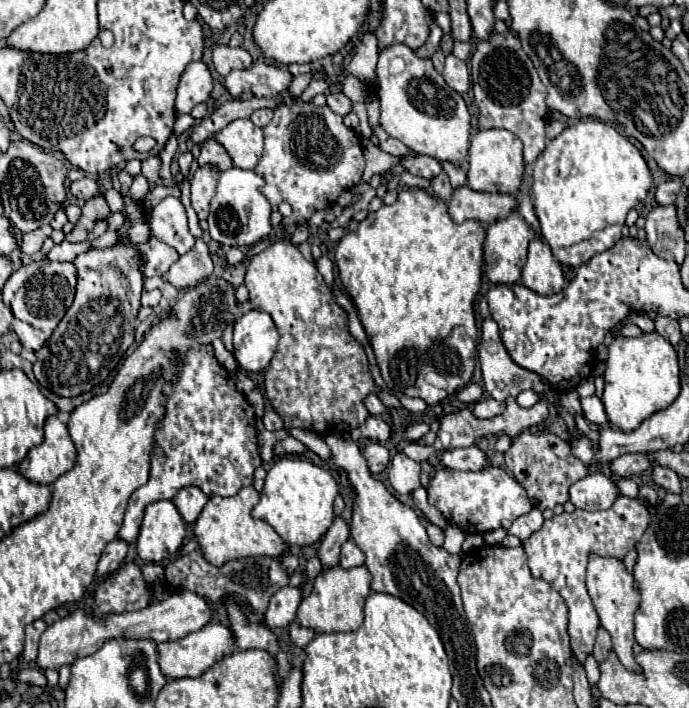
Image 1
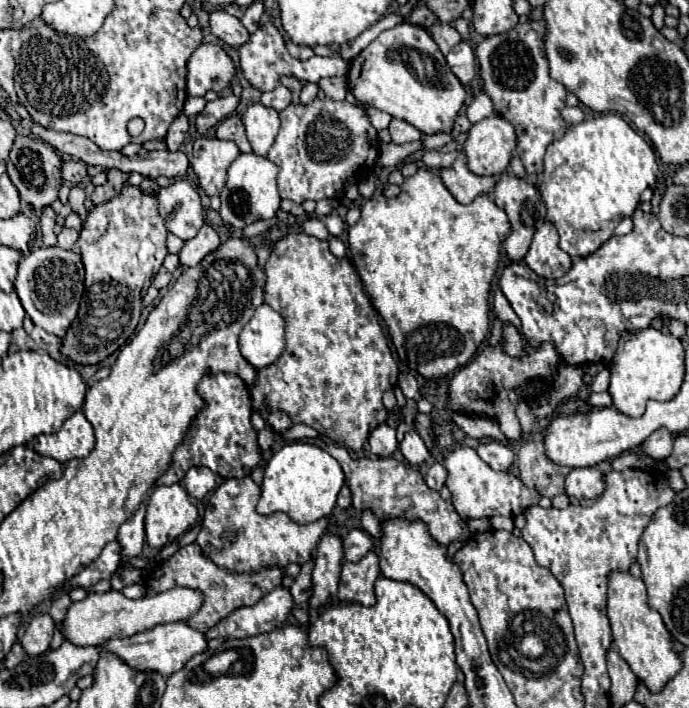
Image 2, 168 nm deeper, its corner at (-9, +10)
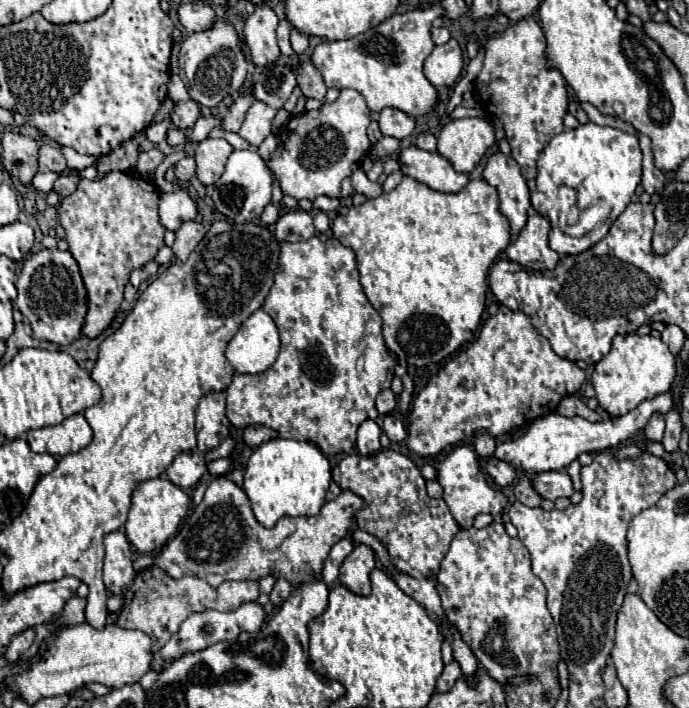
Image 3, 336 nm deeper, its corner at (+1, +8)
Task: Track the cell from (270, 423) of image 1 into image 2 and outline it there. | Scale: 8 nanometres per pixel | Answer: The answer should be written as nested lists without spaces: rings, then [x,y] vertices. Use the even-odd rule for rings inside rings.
[[[272,412],[272,414],[268,414],[266,422],[268,422],[268,426],[272,426],[274,432],[280,432],[280,434],[292,428],[292,420],[284,412]]]

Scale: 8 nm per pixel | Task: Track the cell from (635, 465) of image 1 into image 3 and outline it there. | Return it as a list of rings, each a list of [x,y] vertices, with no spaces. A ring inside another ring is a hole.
[[[654,414],[644,428],[644,438],[648,442],[662,442],[662,436],[664,436],[664,416]]]

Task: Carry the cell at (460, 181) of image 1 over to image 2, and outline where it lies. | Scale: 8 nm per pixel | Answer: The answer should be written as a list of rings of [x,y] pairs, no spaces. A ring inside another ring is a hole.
[[[367,108],[368,112],[370,112],[370,120],[372,120],[372,124],[374,124],[374,128],[378,128],[378,130],[384,130],[384,128],[388,128],[388,124],[390,124],[390,120],[392,120],[392,116],[390,114],[386,114],[386,112],[378,112],[376,108]]]

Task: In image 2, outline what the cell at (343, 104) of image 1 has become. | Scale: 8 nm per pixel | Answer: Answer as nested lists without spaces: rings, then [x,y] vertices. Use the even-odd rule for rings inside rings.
[[[330,76],[320,80],[320,90],[332,98],[332,100],[344,100],[346,98],[346,78],[344,76]]]

